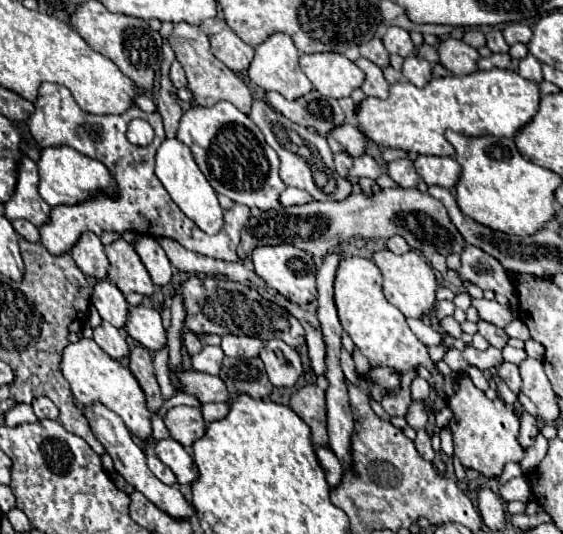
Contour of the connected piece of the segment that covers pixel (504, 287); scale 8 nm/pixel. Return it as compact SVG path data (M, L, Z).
M477 246L463 248L461 266L459 266L457 274L461 280L473 282L481 290L493 290L493 292L505 294L511 300L511 304L515 304L515 306L519 304L515 288L505 272L505 268L493 256L485 254L483 250L477 250Z

